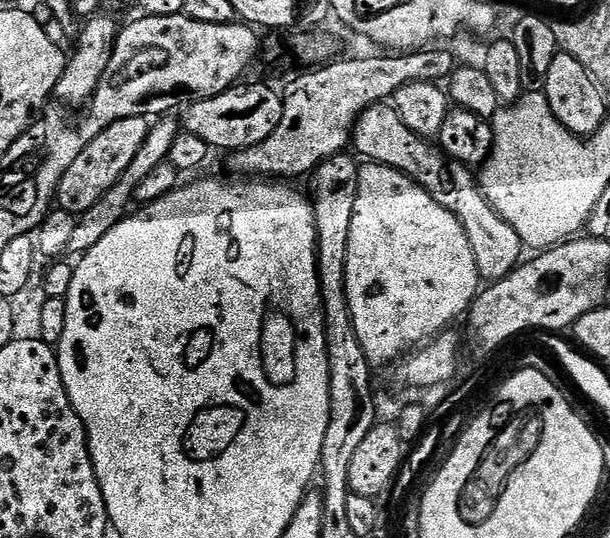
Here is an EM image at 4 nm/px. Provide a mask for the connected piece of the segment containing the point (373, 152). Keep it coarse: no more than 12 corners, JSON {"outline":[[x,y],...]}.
{"outline":[[392,104],[353,124],[366,162],[406,173],[461,221],[482,282],[527,246],[474,174],[415,135]]}

